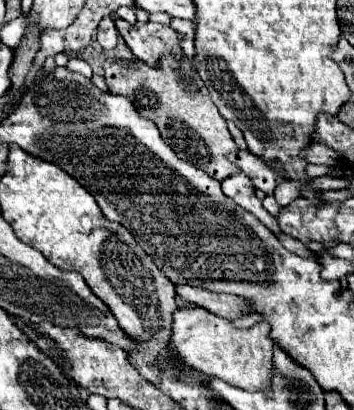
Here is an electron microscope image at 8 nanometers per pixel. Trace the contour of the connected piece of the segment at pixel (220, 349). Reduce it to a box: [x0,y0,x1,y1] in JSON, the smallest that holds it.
[170,307,272,391]

